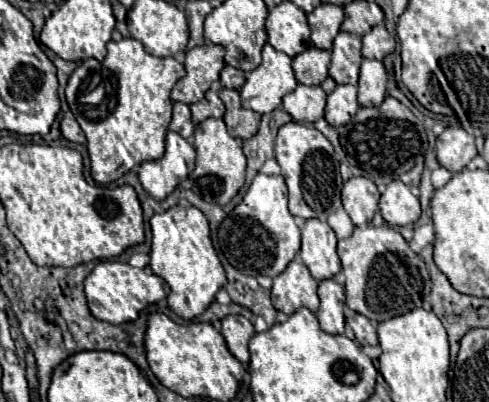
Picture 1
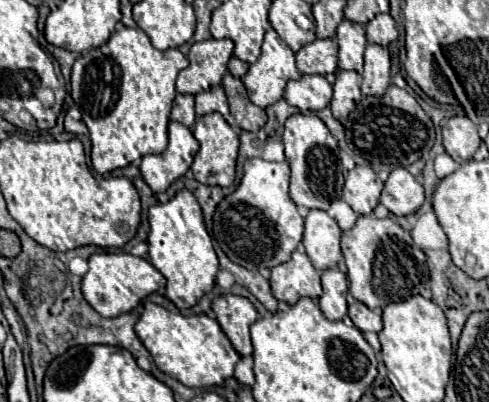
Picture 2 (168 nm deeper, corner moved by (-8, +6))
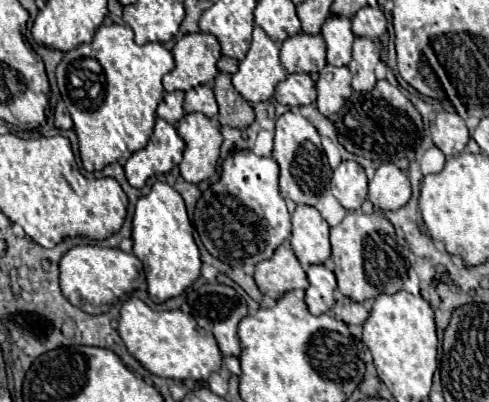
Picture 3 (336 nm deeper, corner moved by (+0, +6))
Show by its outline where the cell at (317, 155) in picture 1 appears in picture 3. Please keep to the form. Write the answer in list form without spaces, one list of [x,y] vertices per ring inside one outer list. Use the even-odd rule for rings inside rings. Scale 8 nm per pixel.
[[[292,111],[284,113],[276,121],[276,137],[274,137],[274,159],[280,165],[280,193],[286,199],[292,199],[298,205],[316,205],[322,193],[328,191],[332,169],[324,155],[320,135],[316,127],[302,115],[294,115]]]

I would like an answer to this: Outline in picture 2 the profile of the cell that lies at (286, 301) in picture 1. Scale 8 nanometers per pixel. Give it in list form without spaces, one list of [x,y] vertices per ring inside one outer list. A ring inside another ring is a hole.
[[[296,249],[286,263],[270,269],[270,287],[272,295],[288,305],[294,305],[300,297],[316,299],[322,295],[320,273],[302,249]]]

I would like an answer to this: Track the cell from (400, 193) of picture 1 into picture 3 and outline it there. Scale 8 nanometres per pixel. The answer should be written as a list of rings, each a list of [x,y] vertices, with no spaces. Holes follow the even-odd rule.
[[[394,163],[380,165],[368,185],[368,199],[374,203],[374,207],[380,207],[382,211],[396,211],[404,207],[410,197],[412,189],[406,173]]]

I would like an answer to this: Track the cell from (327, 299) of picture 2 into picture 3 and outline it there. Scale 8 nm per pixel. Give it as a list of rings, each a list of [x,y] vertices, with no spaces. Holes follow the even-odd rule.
[[[310,265],[306,271],[310,287],[306,289],[306,305],[312,315],[328,313],[334,305],[334,289],[336,289],[336,277],[330,269],[324,265]]]

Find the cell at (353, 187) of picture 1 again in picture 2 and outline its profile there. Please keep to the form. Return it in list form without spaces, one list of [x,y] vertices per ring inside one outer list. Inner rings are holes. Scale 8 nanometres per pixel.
[[[356,165],[346,177],[342,197],[356,213],[372,215],[372,209],[378,205],[382,187],[384,183],[370,167]]]

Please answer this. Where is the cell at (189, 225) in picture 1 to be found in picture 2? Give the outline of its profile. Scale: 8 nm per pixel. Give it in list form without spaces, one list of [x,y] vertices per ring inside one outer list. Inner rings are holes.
[[[182,189],[168,203],[152,205],[148,221],[150,231],[146,243],[150,263],[166,277],[166,297],[178,309],[188,309],[214,287],[218,273],[218,257],[204,227],[200,205],[188,189]]]

